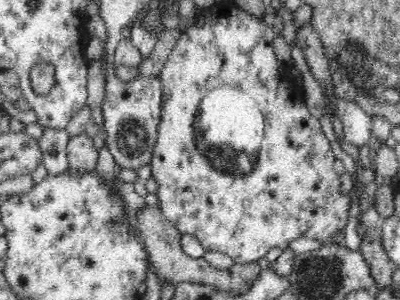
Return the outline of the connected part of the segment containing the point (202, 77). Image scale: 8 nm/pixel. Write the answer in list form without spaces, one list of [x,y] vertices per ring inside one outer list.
[[[254,17],[254,41],[194,41],[196,47],[176,47],[168,56],[159,74],[162,80],[162,101],[157,142],[150,161],[152,178],[157,183],[159,208],[164,216],[182,234],[197,237],[205,251],[216,251],[228,255],[234,263],[246,264],[258,261],[270,249],[280,247],[286,250],[298,237],[311,237],[318,241],[327,241],[346,227],[352,193],[341,192],[341,181],[334,162],[330,141],[326,138],[320,120],[310,114],[302,97],[294,93],[292,85],[282,74],[282,63],[276,58],[274,31],[267,27],[262,19]]]

